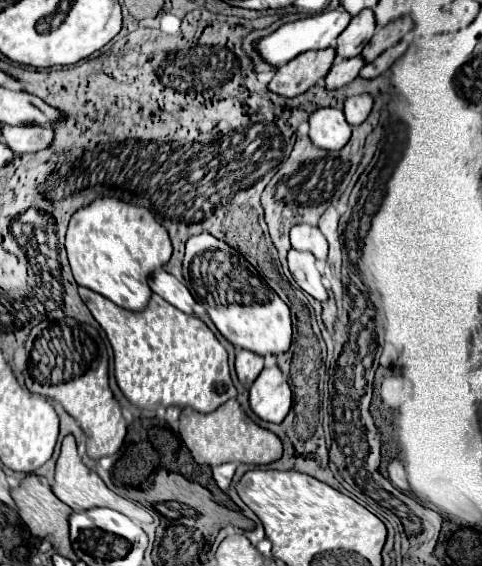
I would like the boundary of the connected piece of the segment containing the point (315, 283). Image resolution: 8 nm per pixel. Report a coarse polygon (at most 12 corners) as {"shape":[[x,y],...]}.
{"shape":[[291,249],[289,271],[305,293],[327,299],[313,253]]}

